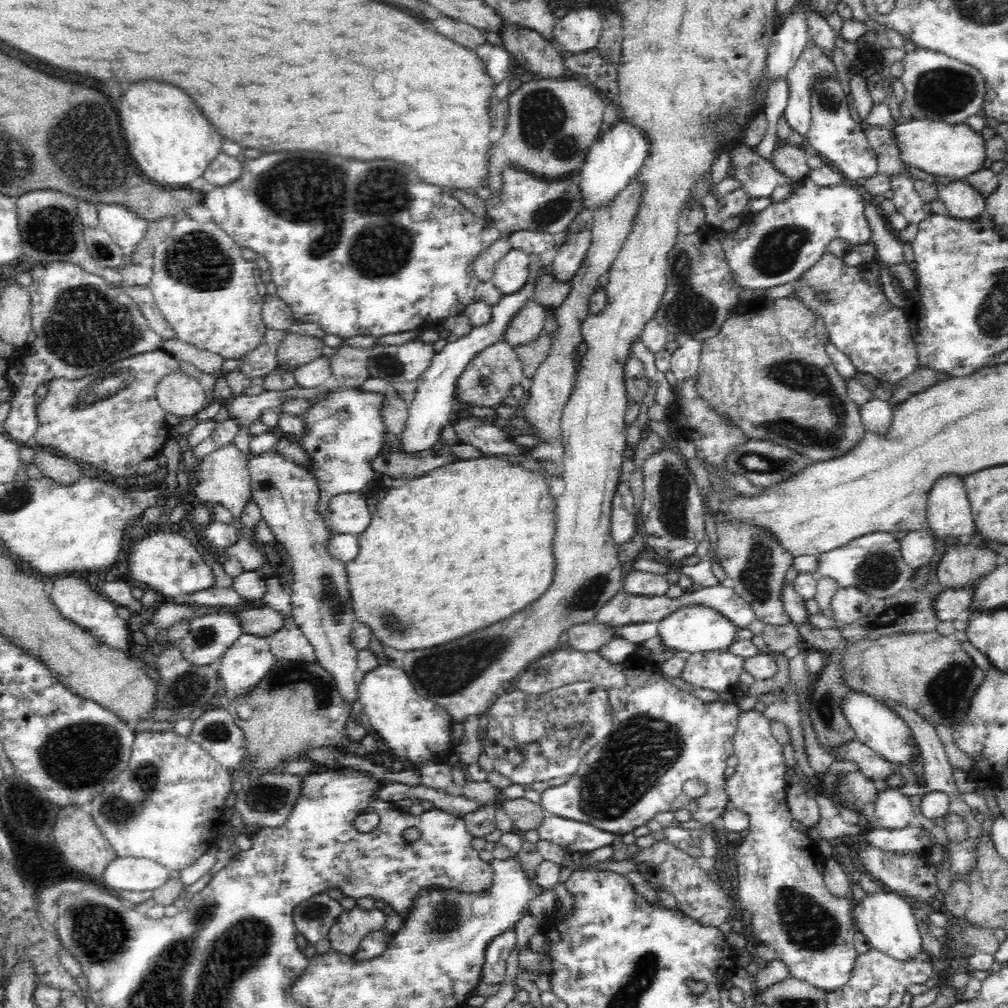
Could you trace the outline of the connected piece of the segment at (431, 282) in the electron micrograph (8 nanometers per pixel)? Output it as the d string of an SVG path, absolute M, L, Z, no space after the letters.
M270 152L262 154L256 160L248 160L242 166L240 178L234 182L211 187L203 194L202 203L212 213L212 221L225 230L232 240L242 248L251 248L259 256L264 256L271 270L271 280L277 286L277 295L292 309L296 321L316 323L326 331L343 340L358 334L368 334L376 338L396 332L417 330L434 320L444 320L457 316L471 302L474 292L480 283L475 276L473 262L490 246L495 237L500 238L500 231L495 231L487 218L476 216L452 196L453 187L434 186L434 183L420 182L406 164L396 164L392 160L346 160L338 156L318 154L318 152Z

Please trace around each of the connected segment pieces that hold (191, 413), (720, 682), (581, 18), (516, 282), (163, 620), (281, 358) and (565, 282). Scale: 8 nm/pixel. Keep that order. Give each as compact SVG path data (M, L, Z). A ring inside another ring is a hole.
M182 370L164 374L158 380L155 392L159 405L180 419L195 417L207 405L204 387Z
M727 648L695 651L689 656L681 678L698 688L730 695L732 688L738 684L744 663L745 659L741 655L733 654Z
M594 8L572 10L557 19L551 36L558 41L562 52L584 53L597 46L604 18Z
M510 250L496 263L491 283L504 295L517 293L524 288L530 266L537 258L524 250Z
M170 599L164 604L155 604L156 610L152 615L151 622L157 630L166 630L174 626L180 620L194 620L199 615L214 611L215 606L199 605L198 603L176 603Z
M288 332L278 348L278 364L294 368L308 364L323 355L324 341L316 336L302 336Z
M542 265L541 273L533 283L533 300L546 309L554 309L568 298L570 289L572 289L572 279L556 279L553 265Z

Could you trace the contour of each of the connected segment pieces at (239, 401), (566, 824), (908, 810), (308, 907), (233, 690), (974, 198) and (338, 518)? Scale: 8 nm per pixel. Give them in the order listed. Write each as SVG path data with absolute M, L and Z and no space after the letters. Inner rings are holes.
M298 384L288 390L264 390L257 395L238 395L225 400L222 404L222 414L224 417L236 419L240 430L234 438L233 444L245 455L247 463L250 451L251 435L248 427L254 420L257 420L266 408L277 408L281 402L288 398L301 398L310 400L312 397L322 397L331 390L321 386L316 388L302 388Z
M546 814L537 828L539 838L559 844L565 853L580 851L583 855L602 846L611 845L615 834L585 822Z
M888 787L887 789L878 792L875 798L875 826L880 826L883 829L901 829L907 827L915 821L914 806L910 801L910 795L906 795L899 787Z
M321 893L294 908L294 927L308 944L314 946L329 937L331 927L343 912L340 902Z
M242 633L217 663L218 678L228 692L226 697L236 698L256 688L275 662L267 637Z
M955 179L938 188L937 197L943 201L948 215L958 219L974 219L982 215L985 197L970 183Z
M360 493L338 494L328 502L328 524L332 526L332 531L338 534L359 535L366 530L370 524L372 515L368 506L371 501L364 500Z

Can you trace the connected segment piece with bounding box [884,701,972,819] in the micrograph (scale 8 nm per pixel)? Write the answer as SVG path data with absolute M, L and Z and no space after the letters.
M885 701L885 705L888 705L890 709L898 713L908 726L912 729L912 734L916 739L917 745L919 746L919 752L923 760L923 777L925 778L926 787L931 791L944 792L949 796L950 803L948 806L948 813L956 813L969 819L971 818L971 809L961 797L961 793L954 783L954 779L951 777L951 770L948 766L948 757L946 751L944 751L944 745L938 735L936 735L936 729L926 719L922 718L913 708L906 708L894 701Z

